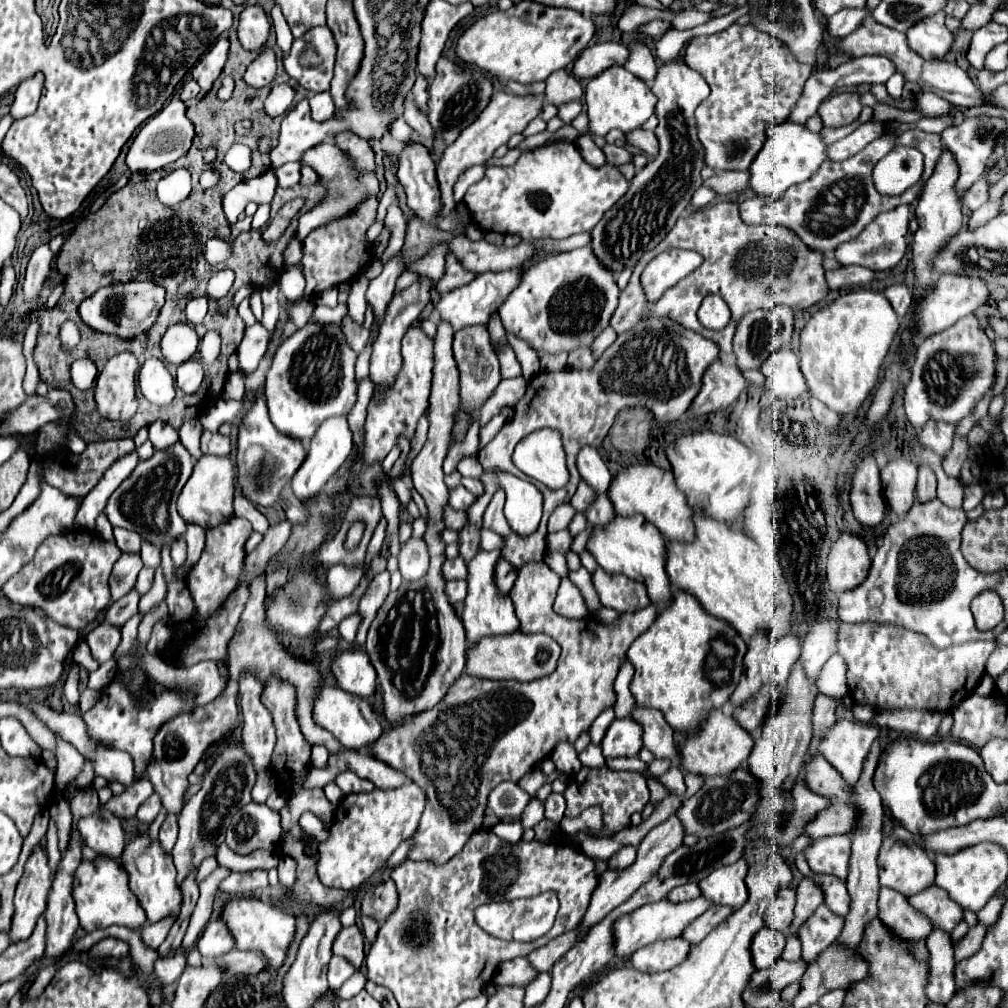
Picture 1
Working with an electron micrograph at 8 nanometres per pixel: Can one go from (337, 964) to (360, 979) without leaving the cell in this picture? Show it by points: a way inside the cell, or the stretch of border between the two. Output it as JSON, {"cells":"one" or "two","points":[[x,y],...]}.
{"cells":"two","points":[[336,993],[337,990],[340,990],[343,987],[343,984],[357,970]]}

